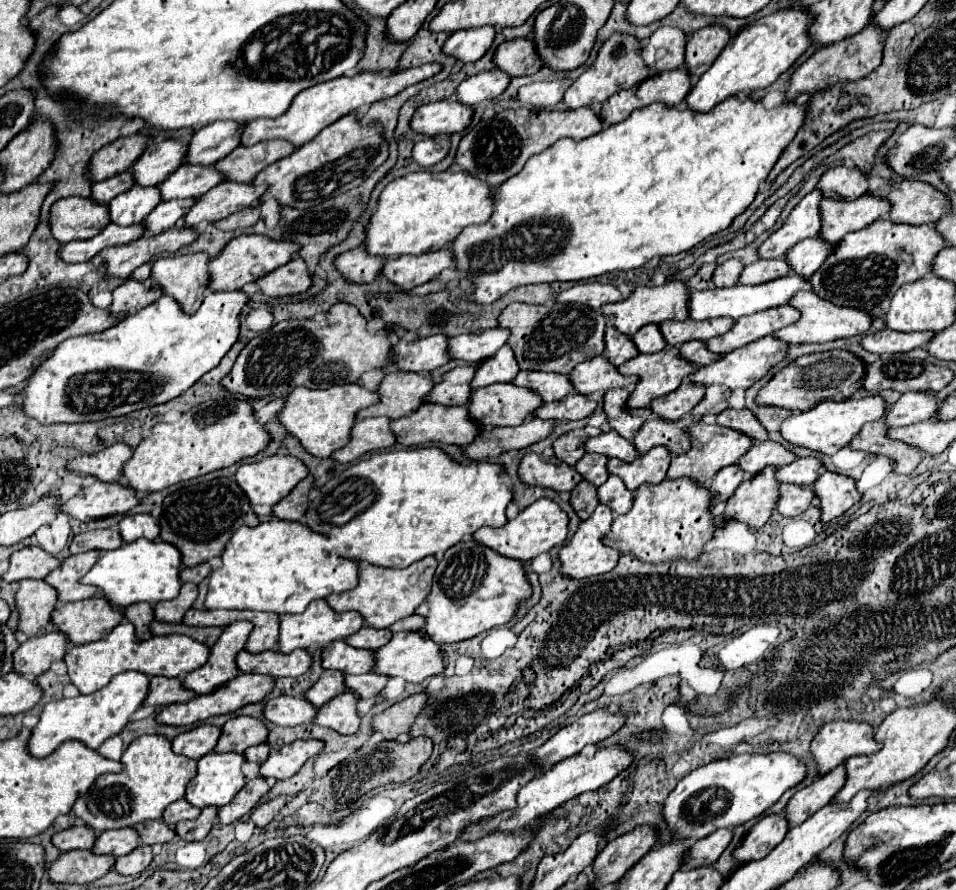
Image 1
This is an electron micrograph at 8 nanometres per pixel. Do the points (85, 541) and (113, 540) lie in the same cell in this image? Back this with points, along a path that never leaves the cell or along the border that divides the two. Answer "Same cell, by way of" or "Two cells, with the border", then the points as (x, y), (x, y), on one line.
Same cell, by way of (113, 541)

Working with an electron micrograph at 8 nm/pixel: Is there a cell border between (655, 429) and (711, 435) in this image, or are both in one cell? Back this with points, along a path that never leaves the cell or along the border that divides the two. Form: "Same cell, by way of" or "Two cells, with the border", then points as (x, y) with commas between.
Two cells, with the border (672, 456), (683, 454), (691, 448), (691, 439), (689, 439), (688, 433), (685, 429)

